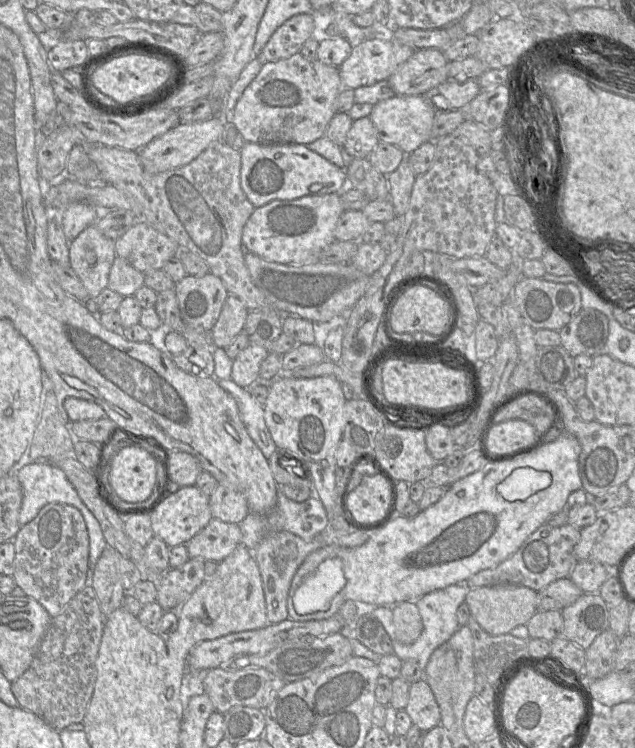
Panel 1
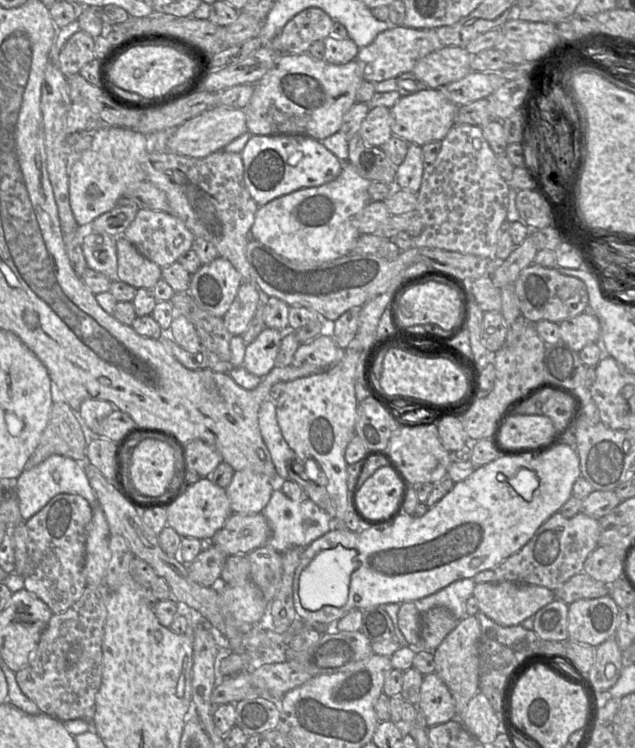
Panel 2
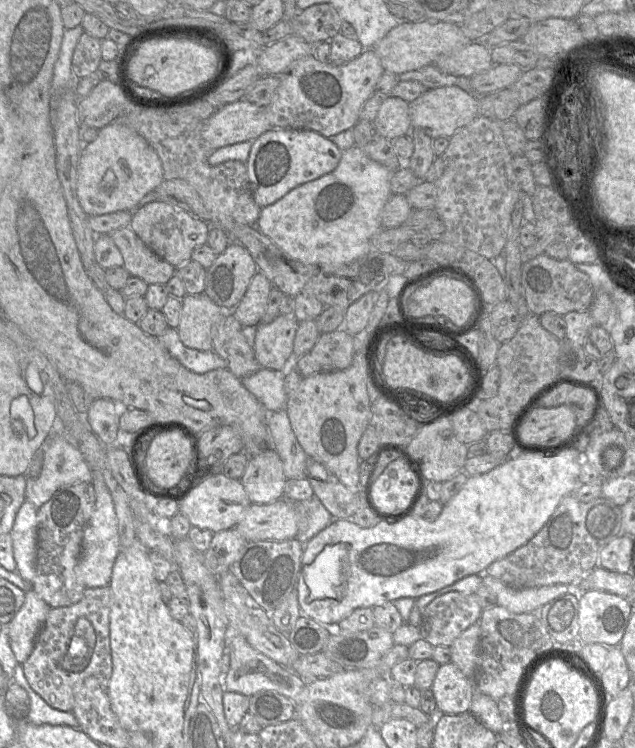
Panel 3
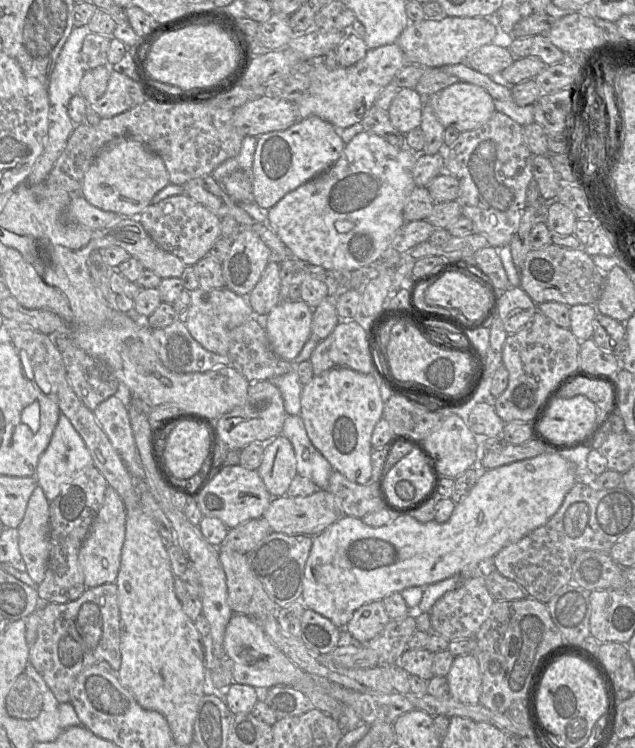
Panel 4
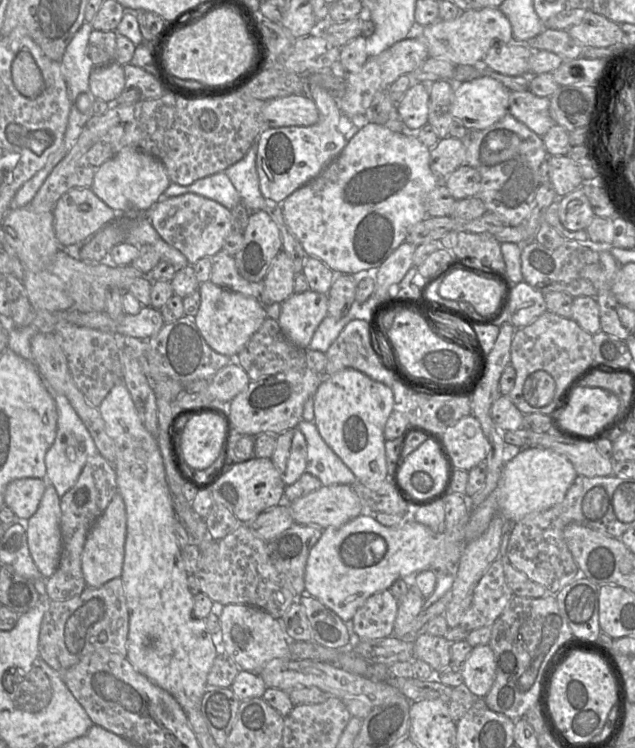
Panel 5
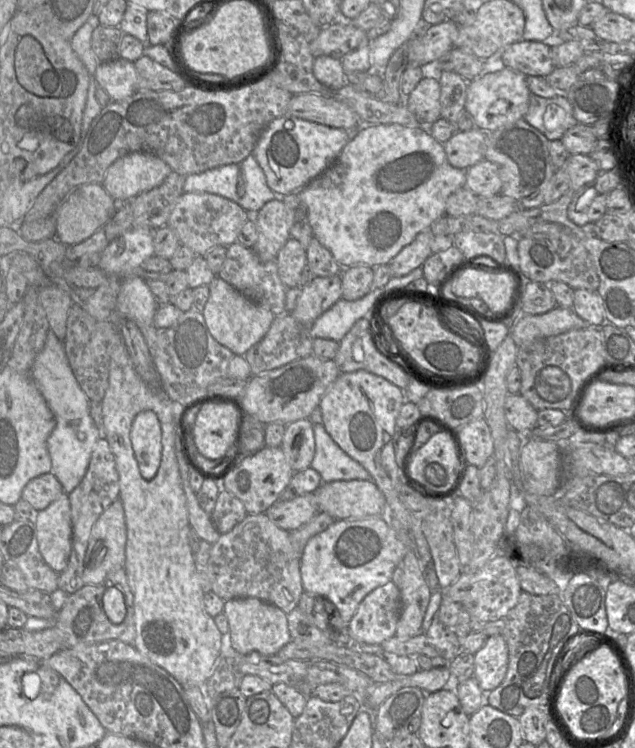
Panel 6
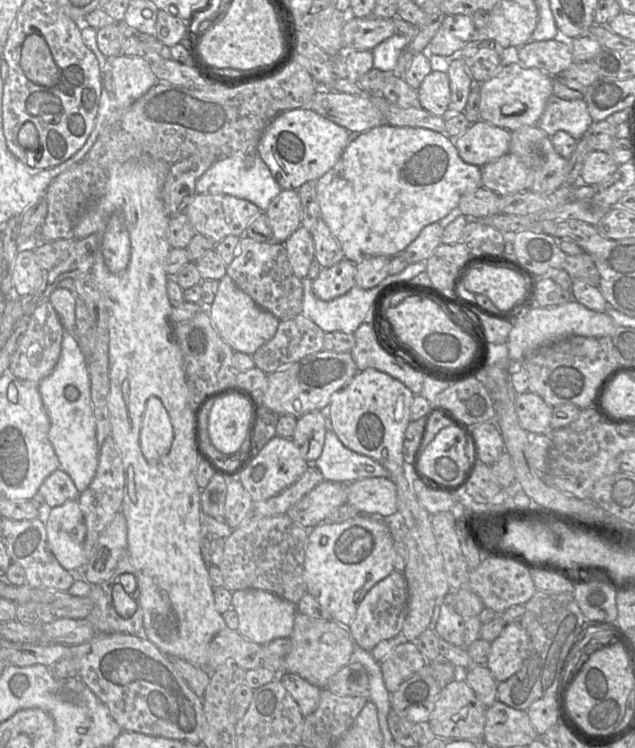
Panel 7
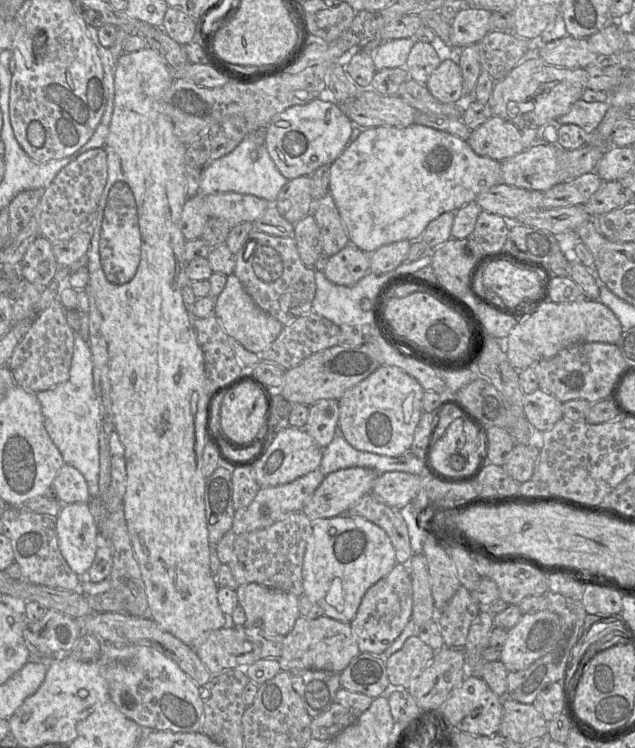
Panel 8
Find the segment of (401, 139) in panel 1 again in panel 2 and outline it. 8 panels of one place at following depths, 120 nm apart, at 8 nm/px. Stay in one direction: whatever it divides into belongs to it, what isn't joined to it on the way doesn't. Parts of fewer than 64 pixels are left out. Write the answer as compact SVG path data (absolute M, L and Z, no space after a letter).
M427 88L402 96L390 108L392 133L408 143L414 143L421 147L432 141L441 141L454 125L454 117L458 107L446 98L438 88Z

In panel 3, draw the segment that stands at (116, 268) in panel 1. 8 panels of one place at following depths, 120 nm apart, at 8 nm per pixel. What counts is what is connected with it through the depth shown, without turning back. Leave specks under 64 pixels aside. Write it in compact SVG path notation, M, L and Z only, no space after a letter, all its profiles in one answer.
M129 226L115 230L109 236L120 250L124 259L124 268L131 276L142 279L148 285L165 285L175 275L176 268L157 256Z

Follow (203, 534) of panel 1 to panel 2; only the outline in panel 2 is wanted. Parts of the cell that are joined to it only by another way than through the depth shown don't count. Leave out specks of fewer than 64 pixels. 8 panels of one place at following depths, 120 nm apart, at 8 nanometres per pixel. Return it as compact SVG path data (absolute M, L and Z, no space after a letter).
M233 513L210 541L205 543L218 547L227 556L246 555L266 545L270 535L270 527L262 513Z

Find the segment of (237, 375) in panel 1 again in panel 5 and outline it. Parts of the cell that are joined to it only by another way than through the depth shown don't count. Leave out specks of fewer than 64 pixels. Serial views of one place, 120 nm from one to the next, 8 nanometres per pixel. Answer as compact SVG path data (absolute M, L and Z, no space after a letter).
M307 290L293 293L281 303L277 322L284 335L301 349L309 349L311 339L328 315L328 294Z

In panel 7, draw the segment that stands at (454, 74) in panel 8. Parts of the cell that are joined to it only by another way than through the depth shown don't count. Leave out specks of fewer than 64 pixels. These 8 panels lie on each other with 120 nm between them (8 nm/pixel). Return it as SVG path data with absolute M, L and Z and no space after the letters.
M431 71L417 90L419 106L436 115L448 115L451 89L448 73Z

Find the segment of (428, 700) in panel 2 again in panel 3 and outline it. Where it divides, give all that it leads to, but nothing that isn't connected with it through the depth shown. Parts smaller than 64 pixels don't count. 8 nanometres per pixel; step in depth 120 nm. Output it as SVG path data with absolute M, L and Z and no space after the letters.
M453 663L439 666L430 689L440 715L469 712L476 692L474 680L466 677Z

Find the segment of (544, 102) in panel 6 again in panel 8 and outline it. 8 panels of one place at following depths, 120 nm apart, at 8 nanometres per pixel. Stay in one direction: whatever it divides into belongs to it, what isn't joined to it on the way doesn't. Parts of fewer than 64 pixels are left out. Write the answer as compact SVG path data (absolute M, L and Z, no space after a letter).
M579 99L555 123L558 126L562 124L575 124L585 132L591 134L596 130L609 107L610 105L606 102L586 102Z

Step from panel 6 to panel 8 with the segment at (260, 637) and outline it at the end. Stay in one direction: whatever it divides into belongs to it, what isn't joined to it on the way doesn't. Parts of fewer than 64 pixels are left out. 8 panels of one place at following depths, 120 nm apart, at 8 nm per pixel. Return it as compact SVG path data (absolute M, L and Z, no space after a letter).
M258 583L239 585L238 604L246 614L245 627L259 627L269 634L286 636L300 616L299 597Z

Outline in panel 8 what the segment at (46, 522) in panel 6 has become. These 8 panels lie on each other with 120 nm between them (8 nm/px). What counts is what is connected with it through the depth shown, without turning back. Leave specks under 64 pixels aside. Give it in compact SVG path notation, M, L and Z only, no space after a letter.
M88 503L63 505L56 517L60 551L78 575L88 572L98 548L99 528Z

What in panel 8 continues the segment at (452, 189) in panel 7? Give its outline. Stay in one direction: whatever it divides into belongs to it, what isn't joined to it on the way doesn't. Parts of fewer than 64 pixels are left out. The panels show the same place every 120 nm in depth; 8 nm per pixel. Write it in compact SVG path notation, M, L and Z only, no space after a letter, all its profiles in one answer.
M379 126L365 128L331 164L332 195L350 243L366 253L402 240L416 241L427 225L445 212L457 211L501 182L501 162L476 154L467 141L431 127Z

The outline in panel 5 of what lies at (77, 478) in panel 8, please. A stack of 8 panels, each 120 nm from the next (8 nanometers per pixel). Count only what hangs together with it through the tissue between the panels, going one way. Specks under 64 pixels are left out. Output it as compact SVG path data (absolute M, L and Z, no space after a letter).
M21 478L11 481L4 493L4 504L18 519L29 519L38 509L47 480Z

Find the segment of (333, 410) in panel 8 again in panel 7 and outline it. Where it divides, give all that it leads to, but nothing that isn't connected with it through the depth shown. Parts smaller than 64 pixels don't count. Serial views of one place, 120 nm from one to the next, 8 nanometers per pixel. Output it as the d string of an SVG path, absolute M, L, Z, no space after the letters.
M312 411L297 419L292 440L309 463L314 463L320 457L325 433L325 418L322 411Z

